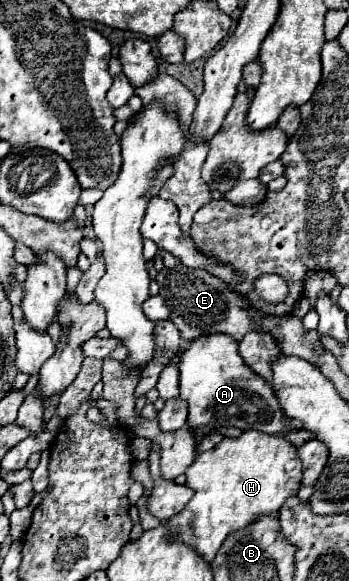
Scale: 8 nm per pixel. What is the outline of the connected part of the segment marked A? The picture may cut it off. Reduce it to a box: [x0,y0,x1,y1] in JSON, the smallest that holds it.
[179,335,305,433]

